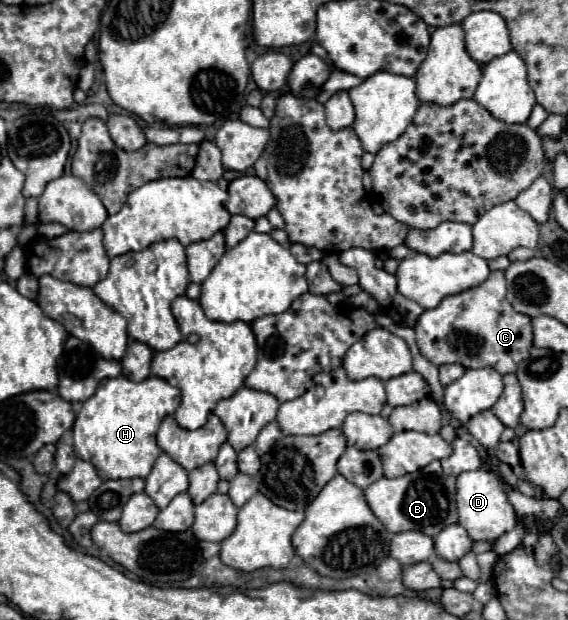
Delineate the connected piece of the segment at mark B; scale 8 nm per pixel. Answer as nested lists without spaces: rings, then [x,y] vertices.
[[[432,461],[424,469],[402,475],[396,479],[378,479],[374,481],[366,491],[366,503],[372,509],[372,513],[380,519],[380,523],[392,531],[422,531],[424,535],[438,535],[444,527],[456,523],[456,503],[454,503],[454,481],[456,477],[444,477],[440,461]]]

